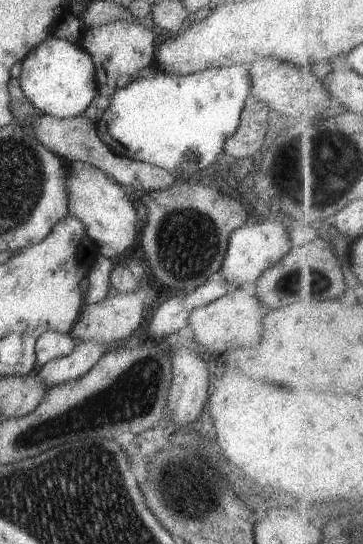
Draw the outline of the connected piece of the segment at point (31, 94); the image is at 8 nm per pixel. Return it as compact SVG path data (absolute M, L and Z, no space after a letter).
M52 35L23 56L18 78L27 101L39 113L54 118L70 118L82 114L98 93L91 56L81 46Z

